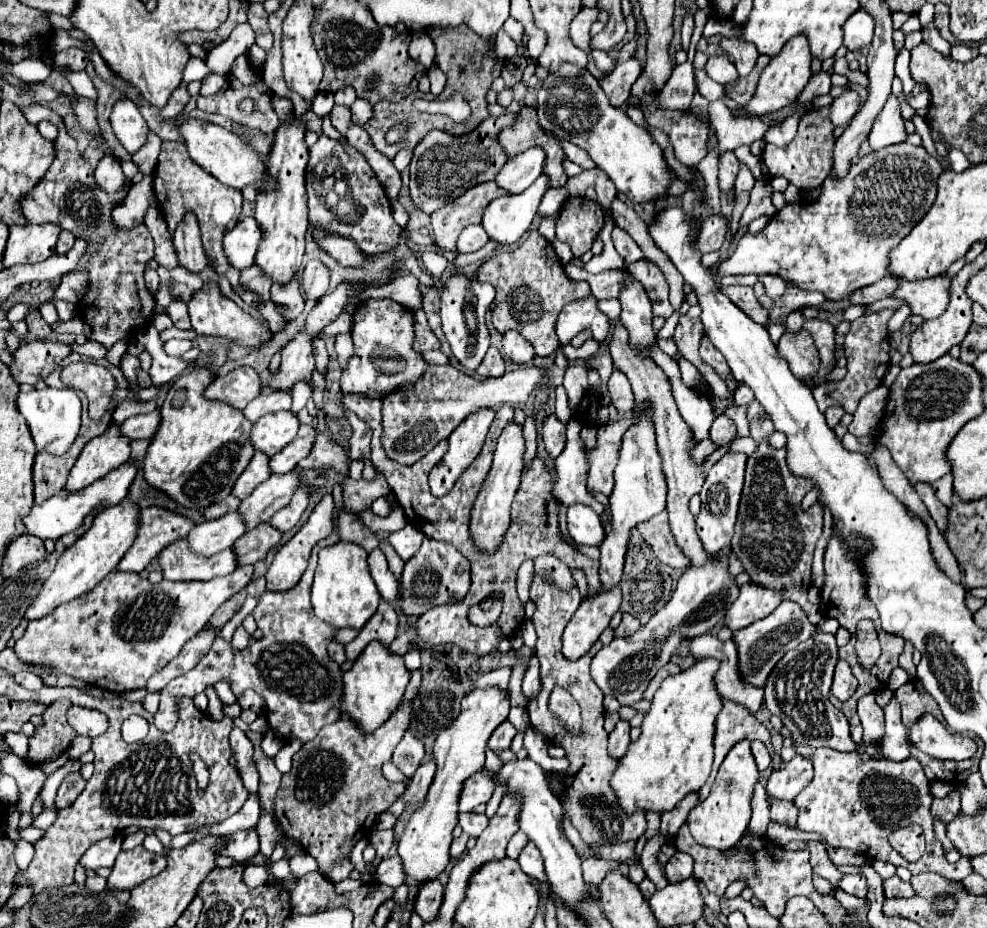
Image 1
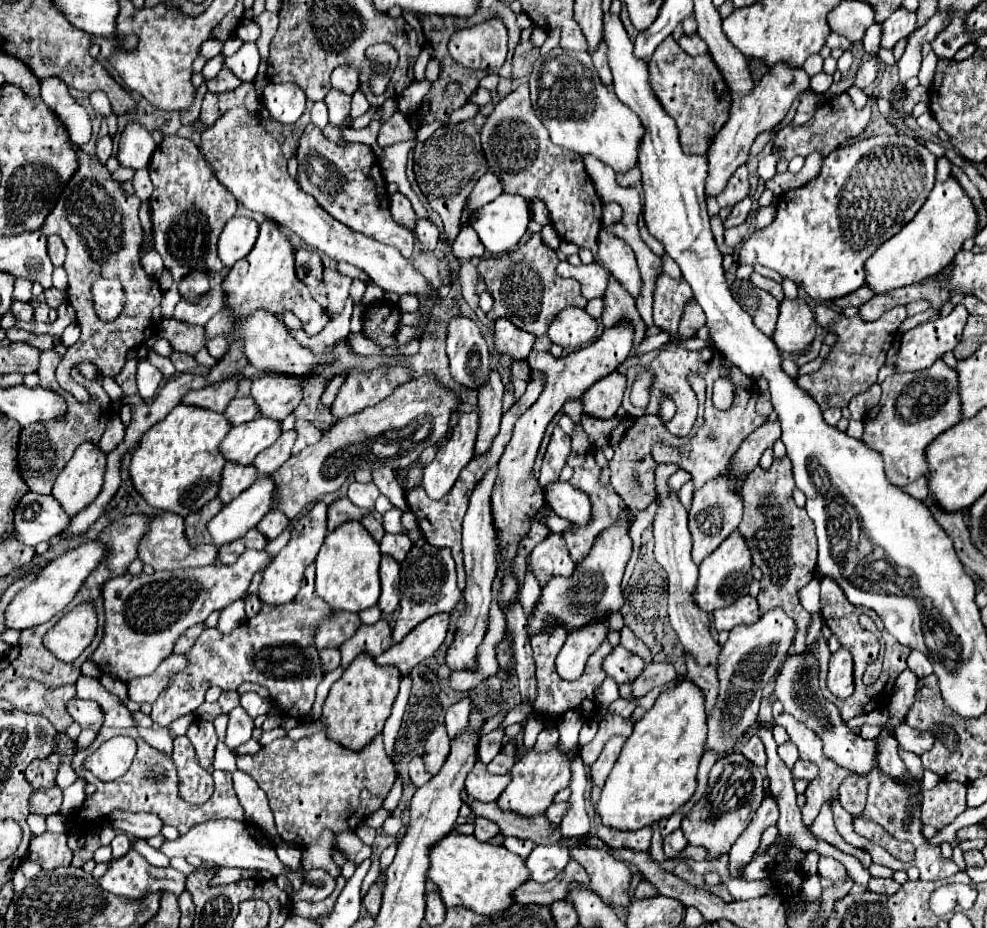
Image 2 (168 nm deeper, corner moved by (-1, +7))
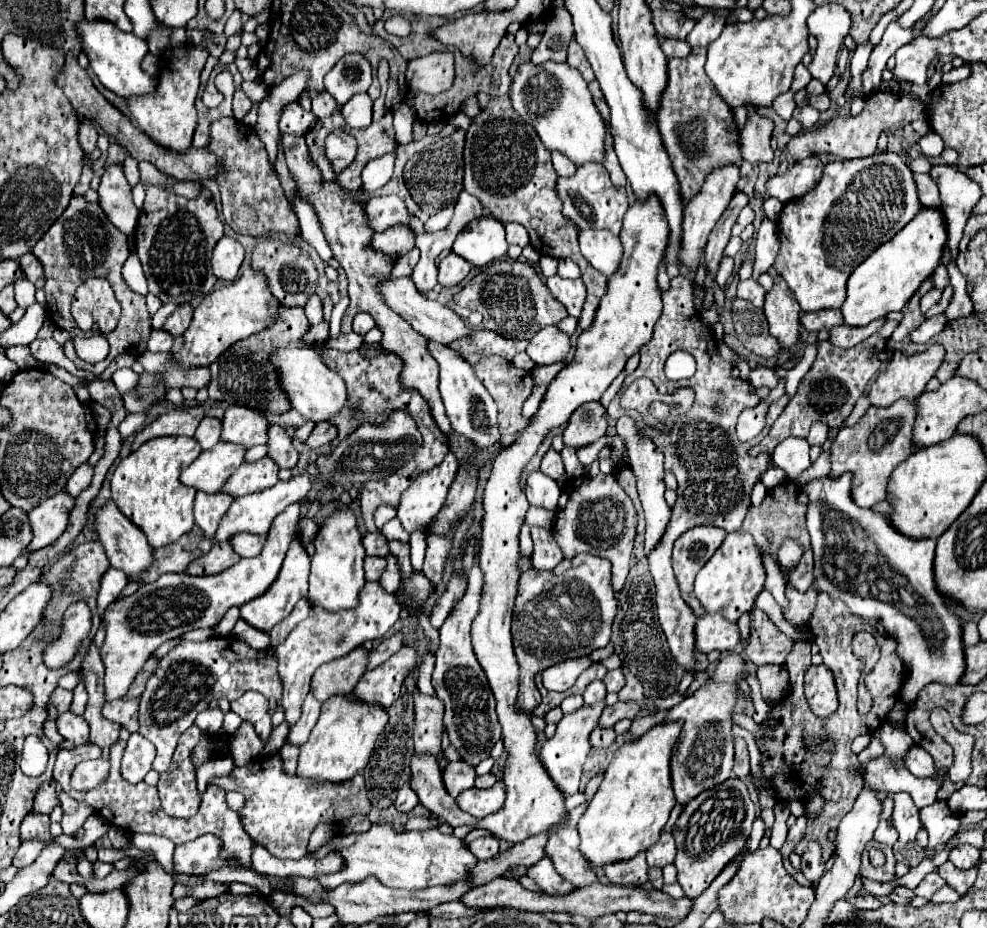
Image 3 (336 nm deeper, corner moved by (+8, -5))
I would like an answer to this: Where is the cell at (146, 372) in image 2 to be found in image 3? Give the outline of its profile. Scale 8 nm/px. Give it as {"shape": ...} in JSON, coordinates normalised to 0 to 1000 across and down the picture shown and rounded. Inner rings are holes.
{"shape":[[[122,397],[116,401],[113,405],[113,412],[118,414],[120,422],[126,425],[126,422],[132,422],[132,420],[138,420],[138,414],[140,414],[140,403],[134,399],[134,397]]]}

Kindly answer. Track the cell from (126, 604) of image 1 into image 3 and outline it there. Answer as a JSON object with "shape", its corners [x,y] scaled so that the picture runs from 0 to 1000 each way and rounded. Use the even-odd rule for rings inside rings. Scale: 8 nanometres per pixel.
{"shape":[[[296,543],[292,545],[286,554],[282,554],[276,563],[274,569],[274,578],[265,591],[265,597],[259,601],[245,601],[241,608],[237,608],[233,614],[227,614],[225,619],[219,621],[193,621],[193,619],[164,619],[158,627],[152,629],[144,629],[136,640],[128,642],[128,644],[120,644],[116,647],[107,657],[105,657],[105,677],[107,677],[107,692],[101,698],[101,707],[105,713],[105,741],[107,741],[107,754],[113,756],[118,752],[124,752],[132,737],[136,735],[136,731],[140,728],[140,724],[144,722],[144,718],[148,716],[148,711],[158,703],[158,698],[162,694],[166,694],[168,690],[180,688],[193,679],[199,677],[213,677],[219,675],[225,664],[235,655],[235,653],[245,653],[247,649],[253,649],[255,644],[259,644],[261,640],[267,640],[272,636],[272,631],[278,627],[278,623],[284,616],[286,603],[290,599],[292,586],[298,578],[298,569],[304,560],[304,545]]]}

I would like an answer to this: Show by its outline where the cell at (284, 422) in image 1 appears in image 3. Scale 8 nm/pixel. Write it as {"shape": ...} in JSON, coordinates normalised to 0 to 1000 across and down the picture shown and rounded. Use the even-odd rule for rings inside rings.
{"shape":[[[221,476],[217,483],[207,485],[184,511],[182,517],[188,524],[207,530],[221,530],[233,511],[247,500],[249,483],[235,476]]]}

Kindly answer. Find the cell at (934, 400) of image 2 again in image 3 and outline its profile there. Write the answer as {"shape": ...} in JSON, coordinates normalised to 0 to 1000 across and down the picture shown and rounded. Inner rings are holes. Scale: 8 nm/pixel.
{"shape":[[[912,429],[910,433],[906,433],[906,438],[900,440],[881,438],[863,461],[851,461],[841,483],[843,511],[845,513],[851,513],[855,509],[865,511],[863,537],[869,545],[883,547],[892,539],[898,539],[902,511],[912,498],[916,498],[926,487],[924,468],[926,468],[926,446],[930,446],[928,435],[930,435],[928,431],[918,433],[918,429]]]}

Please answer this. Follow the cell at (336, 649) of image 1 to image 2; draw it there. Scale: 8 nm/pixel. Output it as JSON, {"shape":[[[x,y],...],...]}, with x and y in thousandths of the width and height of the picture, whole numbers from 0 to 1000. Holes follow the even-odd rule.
{"shape":[[[327,700],[327,703],[323,703],[323,709],[325,709],[327,726],[331,726],[331,724],[339,722],[339,720],[343,718],[343,711],[345,711],[343,700]]]}

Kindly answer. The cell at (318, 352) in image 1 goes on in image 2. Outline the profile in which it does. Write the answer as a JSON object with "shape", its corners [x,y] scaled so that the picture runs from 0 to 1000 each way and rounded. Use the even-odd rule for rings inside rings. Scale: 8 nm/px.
{"shape":[[[266,239],[262,248],[262,256],[256,265],[256,269],[242,280],[232,295],[228,297],[226,306],[228,317],[228,332],[234,334],[234,341],[238,345],[248,345],[260,334],[275,336],[281,343],[287,343],[287,336],[297,336],[305,347],[307,356],[311,360],[321,360],[327,356],[331,341],[327,338],[327,332],[315,321],[311,308],[299,300],[299,282],[297,282],[297,267],[293,259],[283,250],[283,246],[277,244],[277,239]]]}

